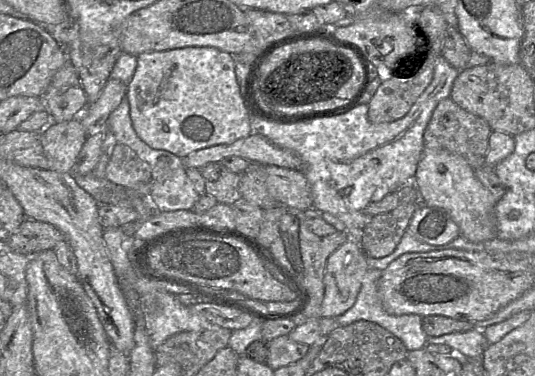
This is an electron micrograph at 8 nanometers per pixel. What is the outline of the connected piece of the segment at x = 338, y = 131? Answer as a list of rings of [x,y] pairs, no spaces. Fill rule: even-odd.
[[[440,55],[434,67],[433,78],[428,87],[418,97],[409,112],[394,122],[373,124],[368,118],[368,105],[359,104],[351,111],[332,117],[317,118],[306,122],[286,124],[268,121],[248,108],[253,132],[258,133],[273,144],[297,152],[303,161],[303,170],[311,188],[313,207],[320,212],[328,212],[346,225],[348,240],[361,245],[363,228],[372,216],[364,213],[364,208],[388,193],[410,183],[417,170],[425,149],[424,132],[438,103],[450,98],[453,83],[459,71]]]

